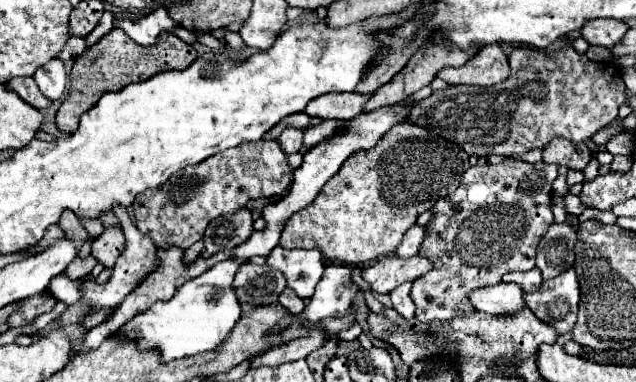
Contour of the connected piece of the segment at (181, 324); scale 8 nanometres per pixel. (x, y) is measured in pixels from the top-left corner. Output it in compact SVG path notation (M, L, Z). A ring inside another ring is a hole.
M225 260L203 272L199 278L185 282L171 300L151 306L151 310L137 314L131 322L119 328L119 336L137 338L143 348L159 348L161 358L175 360L193 356L205 350L215 350L231 332L241 316L241 304L233 294L233 278L243 262Z

